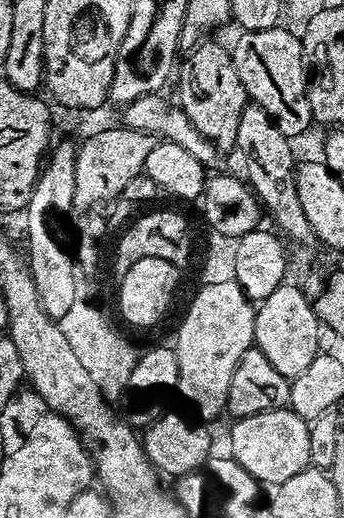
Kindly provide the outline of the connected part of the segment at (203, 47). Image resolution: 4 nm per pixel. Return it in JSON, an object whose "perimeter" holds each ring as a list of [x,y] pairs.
{"perimeter":[[[201,40],[187,51],[188,59],[181,61],[178,66],[178,78],[180,74],[180,98],[178,104],[186,112],[190,124],[206,138],[215,144],[221,151],[227,152],[235,147],[238,136],[238,120],[242,120],[244,107],[249,105],[250,99],[242,80],[238,80],[238,72],[232,63],[232,55],[212,40]]]}

